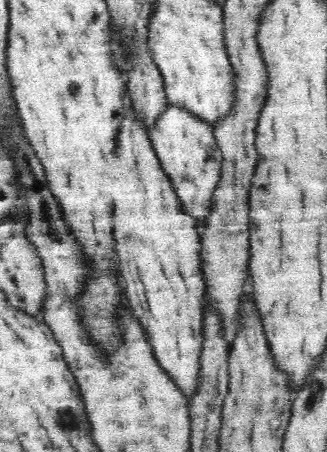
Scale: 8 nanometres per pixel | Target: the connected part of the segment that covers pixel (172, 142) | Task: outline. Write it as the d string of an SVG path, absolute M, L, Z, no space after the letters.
M170 104L150 134L153 151L176 192L181 211L195 220L200 233L204 232L206 220L212 214L212 202L223 176L223 156L213 132L204 122Z

